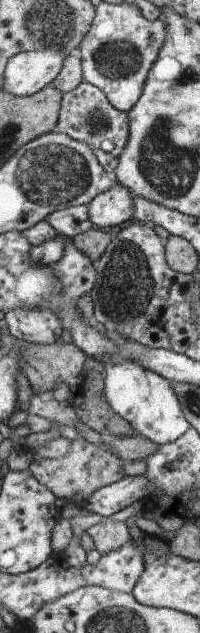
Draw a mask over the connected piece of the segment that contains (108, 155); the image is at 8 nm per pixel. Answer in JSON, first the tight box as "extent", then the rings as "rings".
{"extent":[59,81,130,176],"rings":[[[83,81],[75,90],[65,93],[64,101],[61,101],[59,129],[69,138],[86,144],[109,175],[113,176],[120,164],[120,157],[128,146],[130,129],[127,127],[130,127],[130,122],[125,112],[117,111],[105,93],[88,82]]]}

